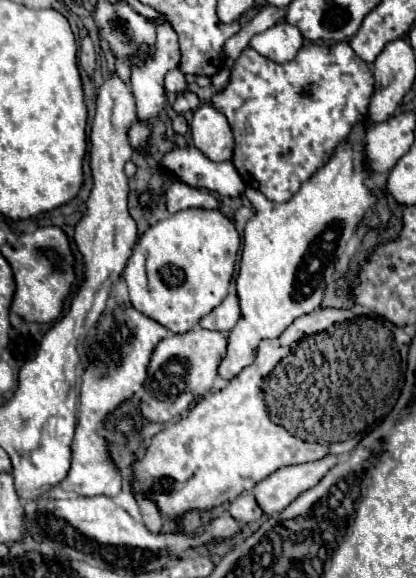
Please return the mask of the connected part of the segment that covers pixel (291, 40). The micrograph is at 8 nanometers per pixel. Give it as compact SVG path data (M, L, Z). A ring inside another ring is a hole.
M280 22L272 28L268 28L262 34L256 34L250 40L250 46L262 54L264 58L278 62L278 64L286 64L290 62L298 50L302 48L304 38L300 34L300 30L296 30L296 26L288 24L288 22Z

